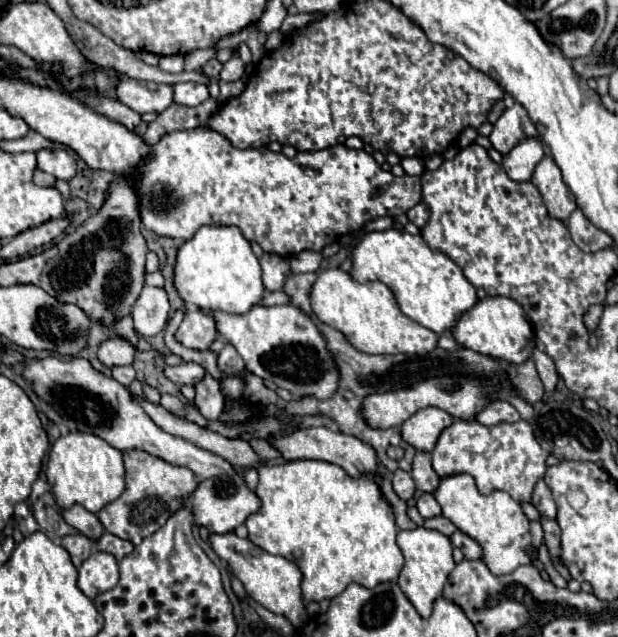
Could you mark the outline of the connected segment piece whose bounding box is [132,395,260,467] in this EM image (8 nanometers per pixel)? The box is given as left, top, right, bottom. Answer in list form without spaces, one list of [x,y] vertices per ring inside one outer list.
[[[132,395],[132,399],[136,403],[140,403],[140,407],[144,409],[144,413],[166,433],[174,435],[174,437],[182,437],[190,443],[194,443],[200,449],[206,449],[222,459],[226,459],[232,465],[238,467],[258,467],[260,457],[252,451],[252,447],[248,445],[248,441],[244,439],[228,439],[220,433],[214,433],[210,429],[204,429],[196,423],[190,423],[182,417],[176,417],[174,413],[170,413],[168,409],[164,409],[162,405],[154,405],[138,395]]]

